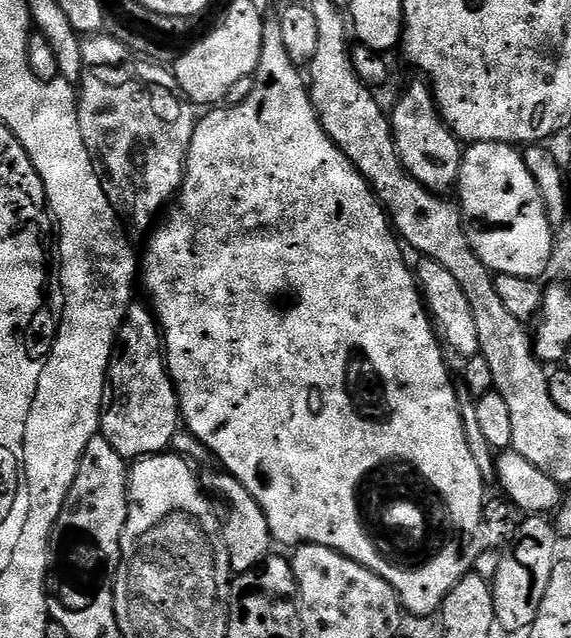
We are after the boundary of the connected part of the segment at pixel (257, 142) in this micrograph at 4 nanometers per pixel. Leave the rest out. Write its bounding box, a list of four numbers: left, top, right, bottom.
[141,17,485,618]

